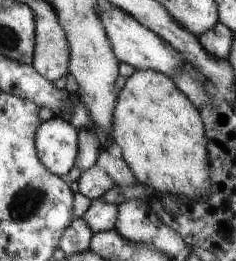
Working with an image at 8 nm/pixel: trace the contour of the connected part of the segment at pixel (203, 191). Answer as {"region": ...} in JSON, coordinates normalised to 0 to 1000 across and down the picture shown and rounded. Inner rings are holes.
{"region":[[[572,268],[542,295],[500,372],[483,448],[483,544],[517,567],[517,598],[585,693],[678,743],[788,751],[814,774],[881,766],[898,743],[890,628],[873,548],[873,490],[818,387],[746,326],[716,287],[657,268]]]}

